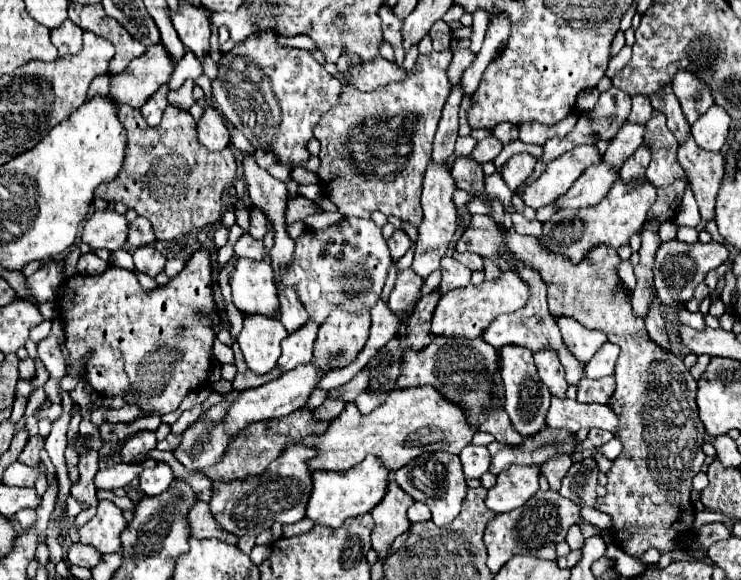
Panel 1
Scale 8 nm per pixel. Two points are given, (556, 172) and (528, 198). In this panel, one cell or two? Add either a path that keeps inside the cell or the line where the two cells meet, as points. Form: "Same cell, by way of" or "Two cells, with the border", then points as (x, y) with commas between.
Same cell, by way of (540, 188)

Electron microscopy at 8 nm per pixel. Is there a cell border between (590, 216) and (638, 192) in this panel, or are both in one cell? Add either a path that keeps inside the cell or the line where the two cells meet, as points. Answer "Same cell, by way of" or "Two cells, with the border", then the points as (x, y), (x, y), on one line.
Same cell, by way of (619, 215)

